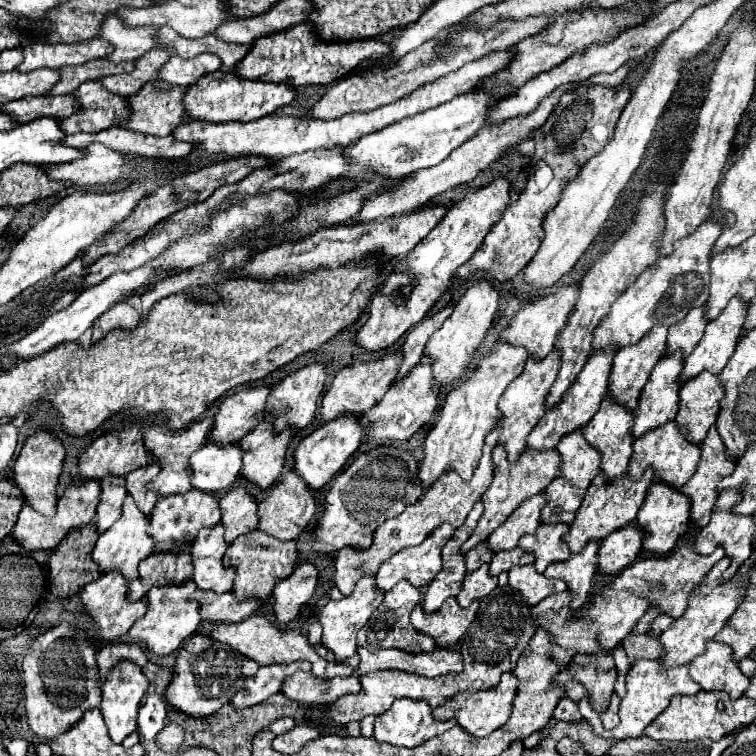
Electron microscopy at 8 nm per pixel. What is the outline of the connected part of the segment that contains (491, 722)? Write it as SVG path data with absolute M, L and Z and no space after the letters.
M505 672L501 676L501 682L489 690L479 692L459 692L447 700L447 704L433 710L435 720L449 720L455 718L461 728L465 728L473 736L489 736L493 730L501 728L507 722L507 716L511 716L511 704L515 700L515 688L519 680L515 680L513 672Z

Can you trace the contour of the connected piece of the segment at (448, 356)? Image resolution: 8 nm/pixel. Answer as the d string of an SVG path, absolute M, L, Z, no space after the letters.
M485 278L483 280L473 280L469 284L469 288L465 290L465 294L461 296L461 300L457 302L453 314L429 338L429 342L425 346L425 354L431 356L433 376L441 386L447 386L453 380L457 380L463 374L463 368L471 362L473 352L481 344L485 332L489 330L489 326L491 326L491 322L497 314L499 298L501 298L501 292L489 280L485 280Z

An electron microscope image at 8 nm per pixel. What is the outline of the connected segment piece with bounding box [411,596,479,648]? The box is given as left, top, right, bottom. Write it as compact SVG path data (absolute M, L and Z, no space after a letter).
M451 596L451 600L443 602L443 608L439 612L423 612L423 604L417 604L417 608L411 612L411 626L423 634L429 634L437 640L437 646L451 648L455 646L469 624L473 622L479 608L479 600L469 608L459 608L457 598Z

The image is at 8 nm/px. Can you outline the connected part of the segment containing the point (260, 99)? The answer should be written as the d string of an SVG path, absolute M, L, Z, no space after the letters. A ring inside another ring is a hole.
M219 68L199 80L197 86L189 86L183 96L183 106L187 108L187 116L193 120L209 120L209 122L251 122L263 118L277 108L289 104L295 98L295 90L287 84L271 84L259 80L241 80L233 70ZM199 86L199 90L197 90Z

